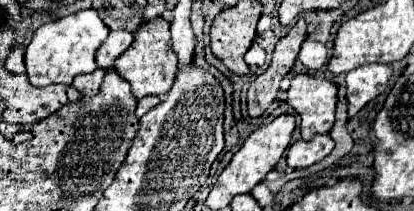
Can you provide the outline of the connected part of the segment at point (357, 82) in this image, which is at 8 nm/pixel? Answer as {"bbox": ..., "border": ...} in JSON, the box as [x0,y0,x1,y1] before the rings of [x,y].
{"bbox":[347,64,391,116],"border":[[[365,64],[347,74],[347,102],[349,116],[355,116],[365,104],[385,92],[391,78],[391,66]]]}

